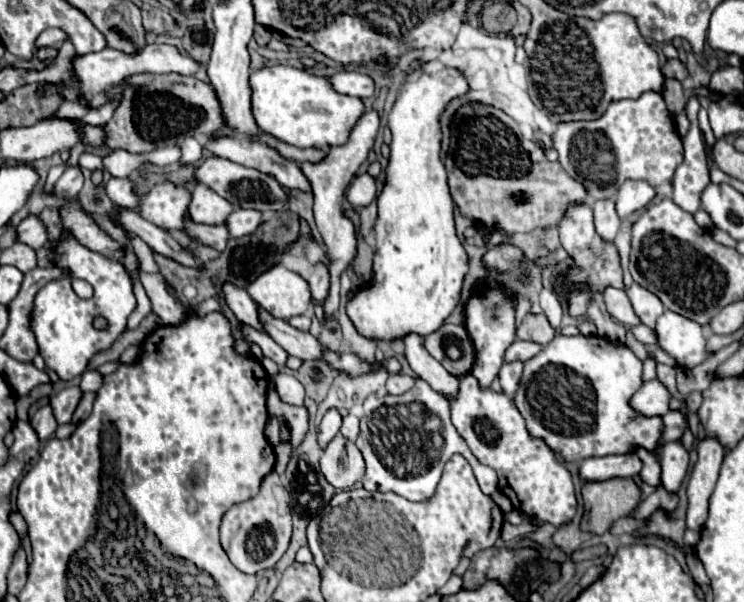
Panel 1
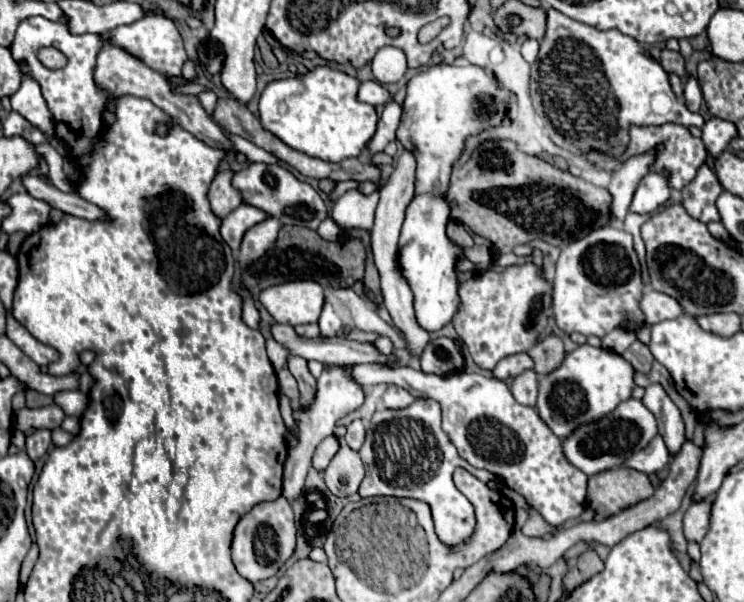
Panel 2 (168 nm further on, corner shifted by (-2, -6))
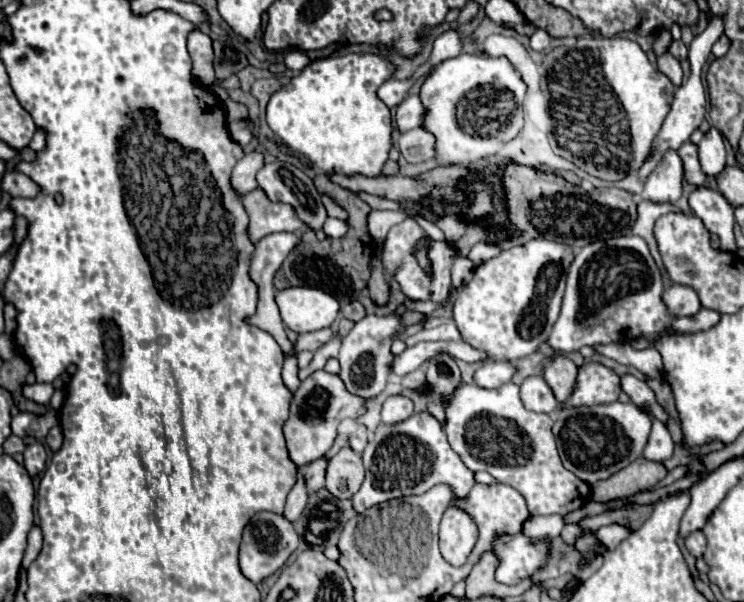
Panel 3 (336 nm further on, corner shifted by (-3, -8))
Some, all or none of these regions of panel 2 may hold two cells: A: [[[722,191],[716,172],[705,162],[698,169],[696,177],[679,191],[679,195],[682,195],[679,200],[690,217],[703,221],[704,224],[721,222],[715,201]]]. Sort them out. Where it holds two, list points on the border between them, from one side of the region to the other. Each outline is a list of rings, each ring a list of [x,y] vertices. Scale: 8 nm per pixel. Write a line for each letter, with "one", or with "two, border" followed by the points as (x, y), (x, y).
A: one

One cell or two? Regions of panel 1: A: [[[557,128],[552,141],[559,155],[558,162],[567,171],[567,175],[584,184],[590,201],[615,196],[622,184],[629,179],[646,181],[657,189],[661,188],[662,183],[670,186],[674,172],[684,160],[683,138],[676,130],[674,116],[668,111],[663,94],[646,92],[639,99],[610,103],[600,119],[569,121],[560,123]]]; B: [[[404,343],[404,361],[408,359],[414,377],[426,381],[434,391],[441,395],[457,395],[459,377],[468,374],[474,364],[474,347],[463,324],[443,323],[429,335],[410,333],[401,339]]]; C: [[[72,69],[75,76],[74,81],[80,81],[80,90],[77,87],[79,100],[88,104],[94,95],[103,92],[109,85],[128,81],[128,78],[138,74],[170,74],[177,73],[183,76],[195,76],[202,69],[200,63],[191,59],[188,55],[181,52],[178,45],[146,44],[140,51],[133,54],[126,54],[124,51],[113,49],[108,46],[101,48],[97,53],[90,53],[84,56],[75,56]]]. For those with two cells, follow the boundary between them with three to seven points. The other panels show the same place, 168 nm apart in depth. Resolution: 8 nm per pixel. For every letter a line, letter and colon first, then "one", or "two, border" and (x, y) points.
A: one
B: two, border (425, 336), (422, 341), (425, 348), (450, 373), (458, 378)
C: one

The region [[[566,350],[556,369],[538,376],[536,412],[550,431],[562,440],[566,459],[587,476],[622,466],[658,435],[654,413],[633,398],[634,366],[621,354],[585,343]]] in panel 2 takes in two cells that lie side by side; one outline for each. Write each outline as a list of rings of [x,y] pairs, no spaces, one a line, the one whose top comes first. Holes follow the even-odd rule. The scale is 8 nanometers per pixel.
[[[585,343],[566,350],[564,360],[556,369],[538,376],[536,412],[550,431],[564,440],[582,425],[595,424],[608,416],[620,403],[633,398],[634,366],[621,354]]]
[[[630,398],[620,403],[608,416],[595,421],[595,424],[580,426],[570,437],[562,440],[562,452],[574,467],[592,476],[622,466],[632,454],[645,449],[658,434],[654,413],[641,399]]]

